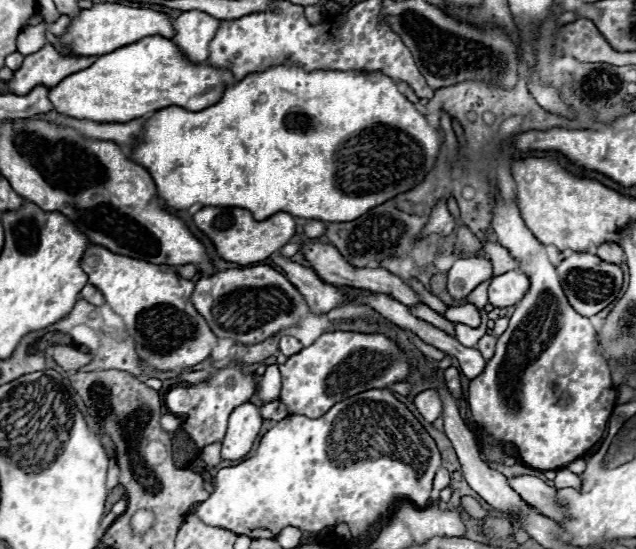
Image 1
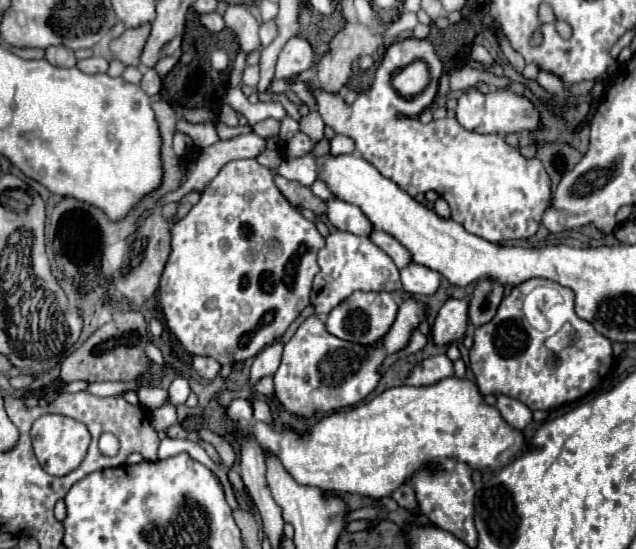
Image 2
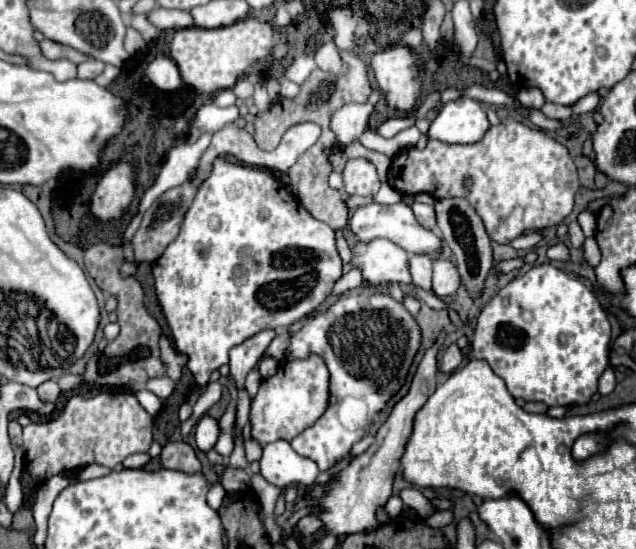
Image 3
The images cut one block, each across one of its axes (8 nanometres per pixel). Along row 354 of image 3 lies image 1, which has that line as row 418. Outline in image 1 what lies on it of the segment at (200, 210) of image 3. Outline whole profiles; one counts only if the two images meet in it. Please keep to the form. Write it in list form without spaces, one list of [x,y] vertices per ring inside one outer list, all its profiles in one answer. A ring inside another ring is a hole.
[[[230,364],[222,370],[218,370],[210,382],[204,384],[190,384],[182,388],[172,388],[166,394],[166,406],[172,414],[182,416],[182,428],[190,434],[190,438],[196,442],[198,448],[204,448],[212,442],[218,442],[226,434],[228,416],[236,406],[242,402],[250,402],[250,398],[256,394],[256,380],[254,374],[244,376],[240,364]]]

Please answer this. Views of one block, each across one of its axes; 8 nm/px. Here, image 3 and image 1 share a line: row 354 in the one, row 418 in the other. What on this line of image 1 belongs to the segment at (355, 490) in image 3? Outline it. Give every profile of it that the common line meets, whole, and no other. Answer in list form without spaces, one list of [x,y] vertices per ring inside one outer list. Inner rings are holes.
[[[424,390],[424,392],[416,394],[414,404],[426,422],[434,422],[442,412],[442,402],[440,402],[436,390]]]

